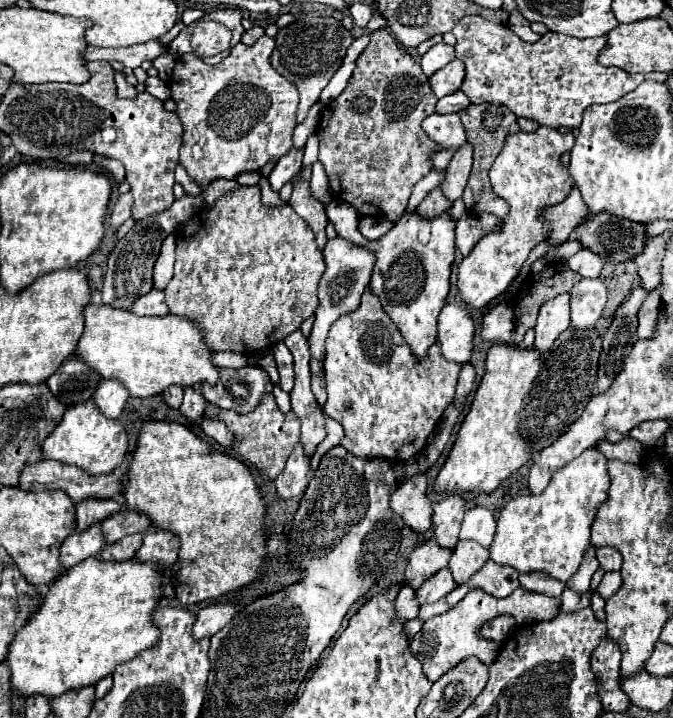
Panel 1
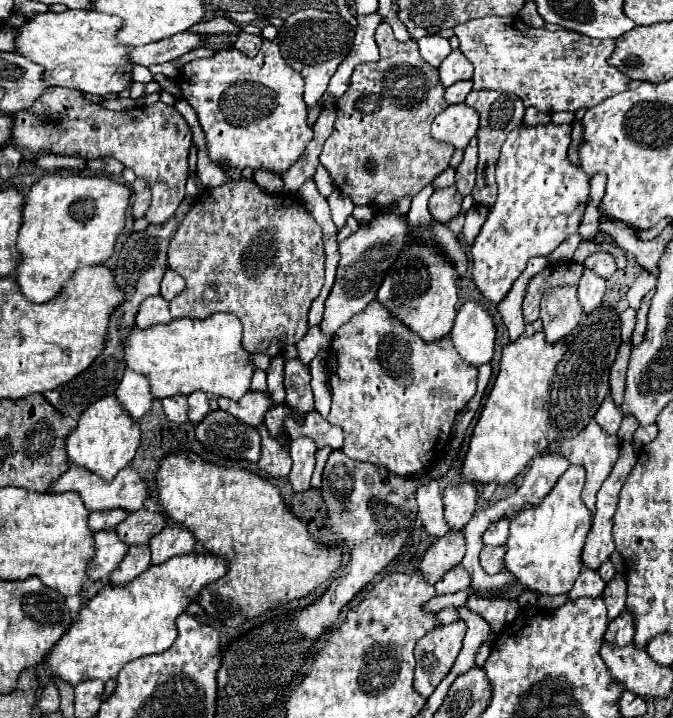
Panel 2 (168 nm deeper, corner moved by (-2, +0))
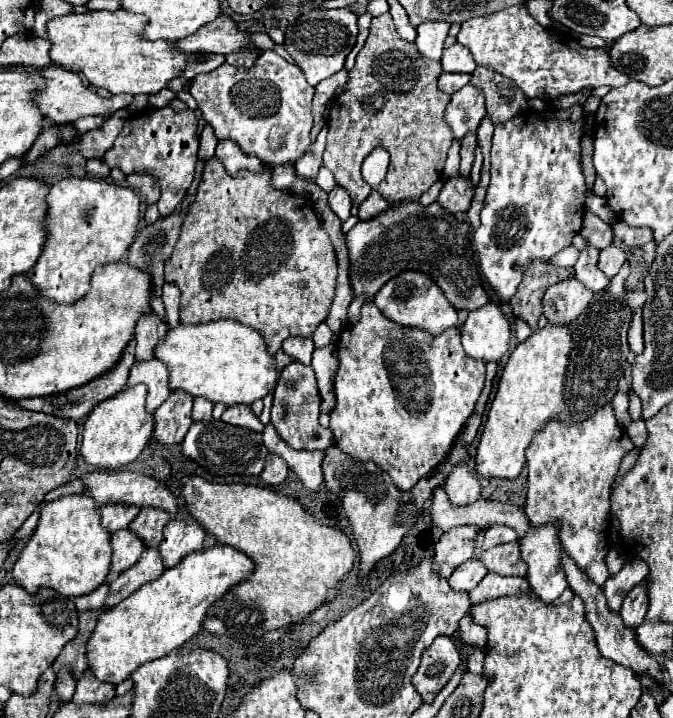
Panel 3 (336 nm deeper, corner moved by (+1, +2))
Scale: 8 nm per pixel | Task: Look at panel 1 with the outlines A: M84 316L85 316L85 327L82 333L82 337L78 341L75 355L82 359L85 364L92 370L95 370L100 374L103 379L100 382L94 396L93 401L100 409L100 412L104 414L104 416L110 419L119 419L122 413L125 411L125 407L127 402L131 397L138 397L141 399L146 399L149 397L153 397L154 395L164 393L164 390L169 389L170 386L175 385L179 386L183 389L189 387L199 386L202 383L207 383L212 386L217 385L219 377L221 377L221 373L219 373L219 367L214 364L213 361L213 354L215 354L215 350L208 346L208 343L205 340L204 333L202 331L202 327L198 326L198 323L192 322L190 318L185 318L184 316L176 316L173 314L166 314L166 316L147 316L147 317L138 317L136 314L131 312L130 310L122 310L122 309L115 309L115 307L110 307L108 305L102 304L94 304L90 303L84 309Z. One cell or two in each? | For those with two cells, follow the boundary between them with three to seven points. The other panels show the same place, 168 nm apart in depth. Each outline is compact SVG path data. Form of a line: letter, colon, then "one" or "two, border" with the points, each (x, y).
A: two, border (103, 379), (113, 378), (118, 380), (131, 396)

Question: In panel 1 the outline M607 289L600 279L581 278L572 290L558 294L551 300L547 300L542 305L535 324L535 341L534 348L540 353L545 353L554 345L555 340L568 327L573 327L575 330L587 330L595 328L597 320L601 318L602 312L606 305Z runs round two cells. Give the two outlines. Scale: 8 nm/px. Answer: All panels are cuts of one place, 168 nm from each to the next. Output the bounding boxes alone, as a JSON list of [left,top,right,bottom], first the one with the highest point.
[[570,278,607,328],[534,293,571,353]]

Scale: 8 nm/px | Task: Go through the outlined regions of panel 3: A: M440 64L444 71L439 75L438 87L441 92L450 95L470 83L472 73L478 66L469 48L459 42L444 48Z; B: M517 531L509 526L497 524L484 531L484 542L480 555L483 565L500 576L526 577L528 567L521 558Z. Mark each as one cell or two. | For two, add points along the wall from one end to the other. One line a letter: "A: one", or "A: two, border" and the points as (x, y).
A: two, border (443, 71), (457, 72), (471, 74)
B: two, border (517, 541), (501, 543), (482, 551)

